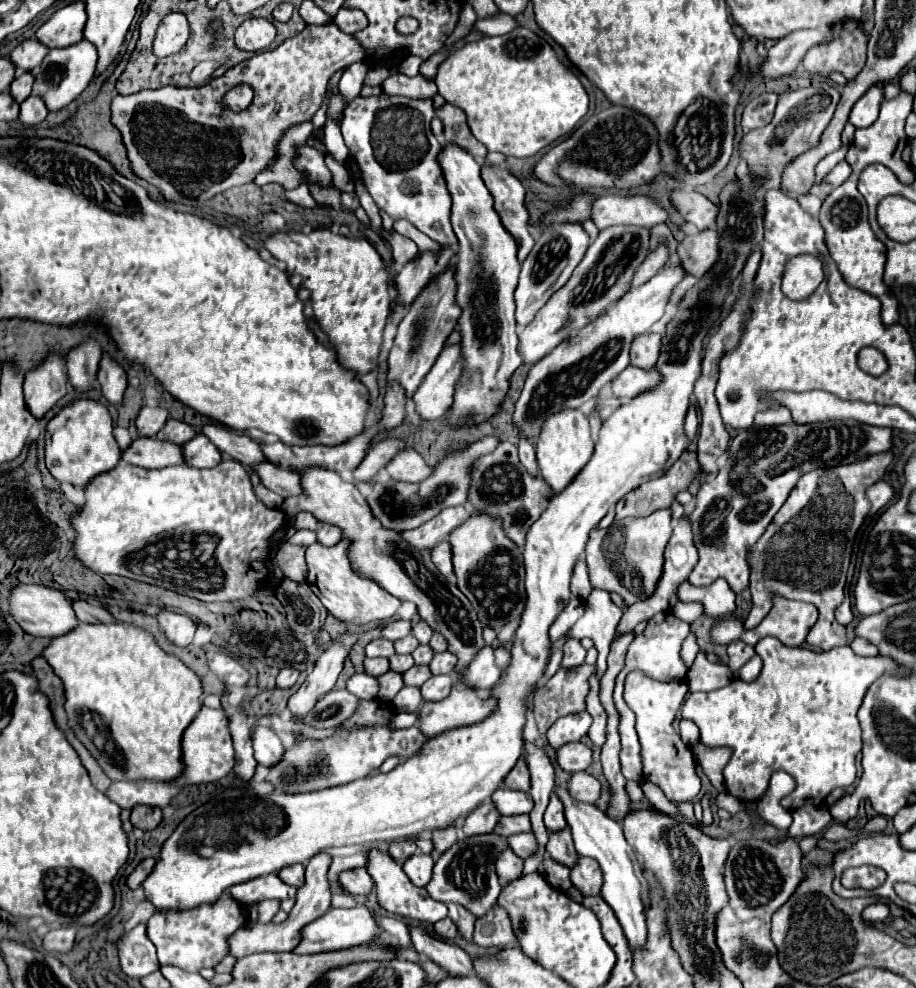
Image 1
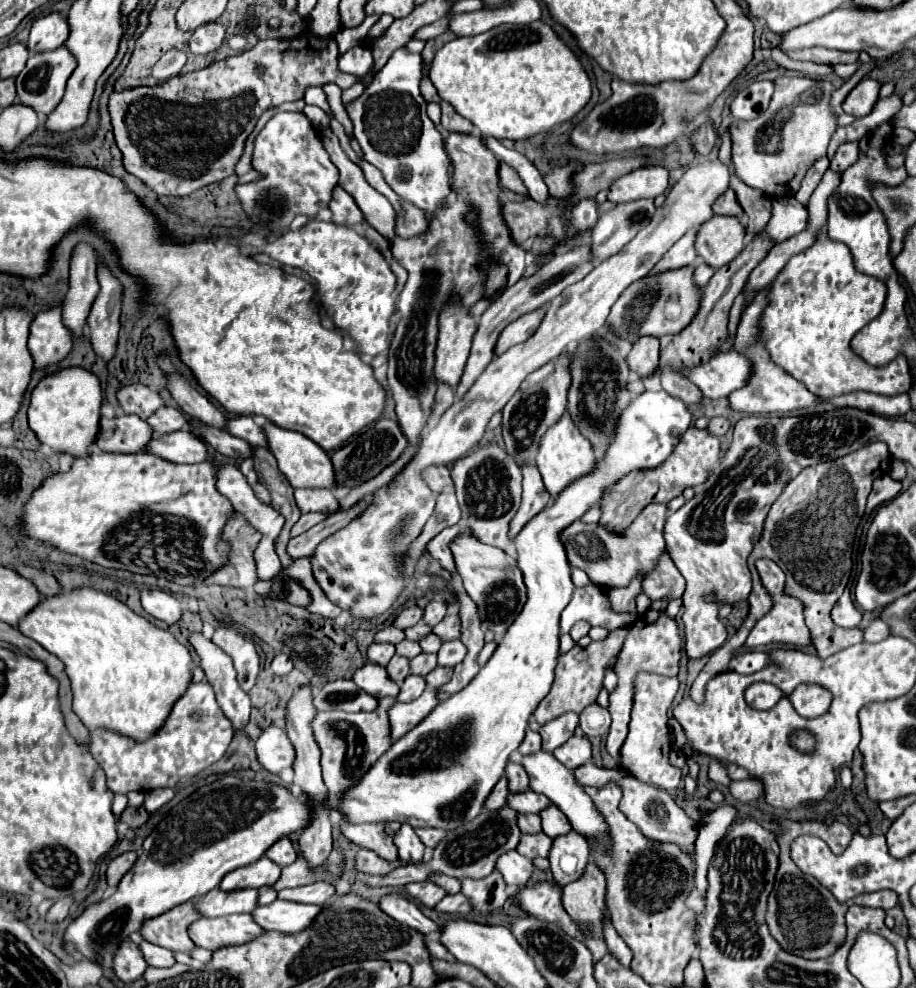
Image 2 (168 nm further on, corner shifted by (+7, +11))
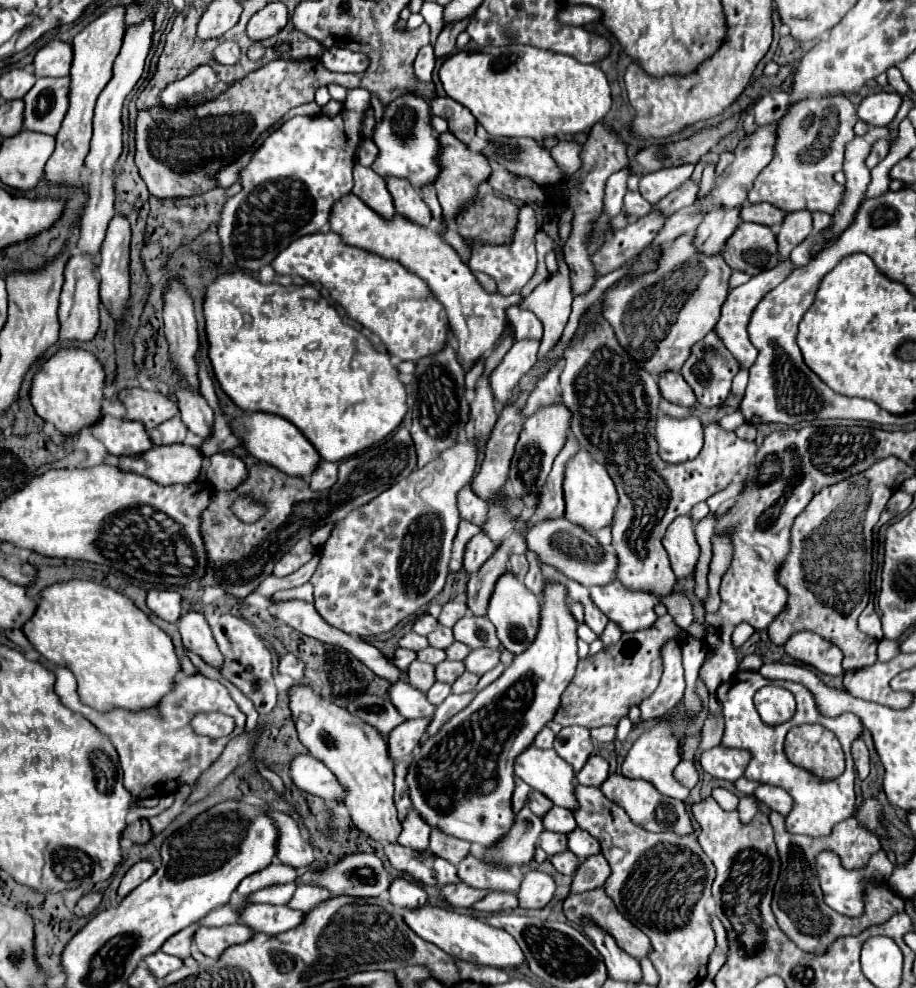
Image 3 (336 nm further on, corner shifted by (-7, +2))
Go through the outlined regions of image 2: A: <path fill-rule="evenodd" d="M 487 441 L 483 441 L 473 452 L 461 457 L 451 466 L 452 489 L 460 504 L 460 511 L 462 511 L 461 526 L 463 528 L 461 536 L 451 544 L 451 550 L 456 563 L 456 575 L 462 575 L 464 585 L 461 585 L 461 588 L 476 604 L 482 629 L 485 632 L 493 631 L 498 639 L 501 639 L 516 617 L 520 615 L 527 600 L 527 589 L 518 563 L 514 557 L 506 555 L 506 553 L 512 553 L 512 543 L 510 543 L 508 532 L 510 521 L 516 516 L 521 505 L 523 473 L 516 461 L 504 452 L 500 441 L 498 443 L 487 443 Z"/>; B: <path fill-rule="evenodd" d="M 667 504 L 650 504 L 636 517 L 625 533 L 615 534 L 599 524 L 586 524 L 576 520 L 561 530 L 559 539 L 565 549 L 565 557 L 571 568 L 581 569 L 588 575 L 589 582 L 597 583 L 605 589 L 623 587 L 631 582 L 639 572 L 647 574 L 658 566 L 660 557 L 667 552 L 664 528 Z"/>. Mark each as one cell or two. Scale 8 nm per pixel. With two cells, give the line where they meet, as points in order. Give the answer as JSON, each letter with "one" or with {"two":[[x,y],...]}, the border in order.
{"A":{"two":[[463,530],[467,530],[480,541],[497,546],[506,552]]},"B":"one"}

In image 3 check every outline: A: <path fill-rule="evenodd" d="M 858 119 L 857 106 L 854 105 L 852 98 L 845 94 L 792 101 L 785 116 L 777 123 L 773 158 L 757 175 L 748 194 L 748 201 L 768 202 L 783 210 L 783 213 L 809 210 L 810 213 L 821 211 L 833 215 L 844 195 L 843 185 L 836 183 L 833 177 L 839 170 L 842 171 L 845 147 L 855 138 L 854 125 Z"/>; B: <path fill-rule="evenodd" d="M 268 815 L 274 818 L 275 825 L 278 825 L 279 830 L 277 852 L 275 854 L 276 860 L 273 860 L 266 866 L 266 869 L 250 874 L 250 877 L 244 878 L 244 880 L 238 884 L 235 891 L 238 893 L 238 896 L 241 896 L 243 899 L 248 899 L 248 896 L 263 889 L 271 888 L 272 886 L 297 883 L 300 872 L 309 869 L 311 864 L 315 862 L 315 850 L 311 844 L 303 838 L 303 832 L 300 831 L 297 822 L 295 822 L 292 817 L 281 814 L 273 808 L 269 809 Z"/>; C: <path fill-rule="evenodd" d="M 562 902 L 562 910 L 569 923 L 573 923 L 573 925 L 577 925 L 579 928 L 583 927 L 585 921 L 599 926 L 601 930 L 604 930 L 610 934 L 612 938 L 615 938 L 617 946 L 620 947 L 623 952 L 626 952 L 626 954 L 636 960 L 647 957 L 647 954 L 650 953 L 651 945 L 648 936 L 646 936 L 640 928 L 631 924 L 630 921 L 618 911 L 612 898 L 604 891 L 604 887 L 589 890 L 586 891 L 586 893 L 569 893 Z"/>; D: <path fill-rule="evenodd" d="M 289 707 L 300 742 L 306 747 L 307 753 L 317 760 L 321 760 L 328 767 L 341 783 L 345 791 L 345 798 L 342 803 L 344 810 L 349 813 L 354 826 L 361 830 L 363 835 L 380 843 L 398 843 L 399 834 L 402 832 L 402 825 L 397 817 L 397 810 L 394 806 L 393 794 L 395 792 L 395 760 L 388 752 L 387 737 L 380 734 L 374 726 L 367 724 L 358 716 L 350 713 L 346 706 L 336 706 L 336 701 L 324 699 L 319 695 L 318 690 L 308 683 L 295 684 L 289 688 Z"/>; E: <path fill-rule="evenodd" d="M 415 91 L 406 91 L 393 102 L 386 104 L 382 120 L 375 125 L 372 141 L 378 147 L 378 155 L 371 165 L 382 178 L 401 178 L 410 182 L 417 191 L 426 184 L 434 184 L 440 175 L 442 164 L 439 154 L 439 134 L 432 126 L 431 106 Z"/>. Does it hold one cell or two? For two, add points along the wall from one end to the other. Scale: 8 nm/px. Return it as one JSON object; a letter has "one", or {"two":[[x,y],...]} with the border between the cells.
{"A":"one","B":{"two":[[276,860],[291,865],[300,871]]},"C":"one","D":"one","E":"one"}

